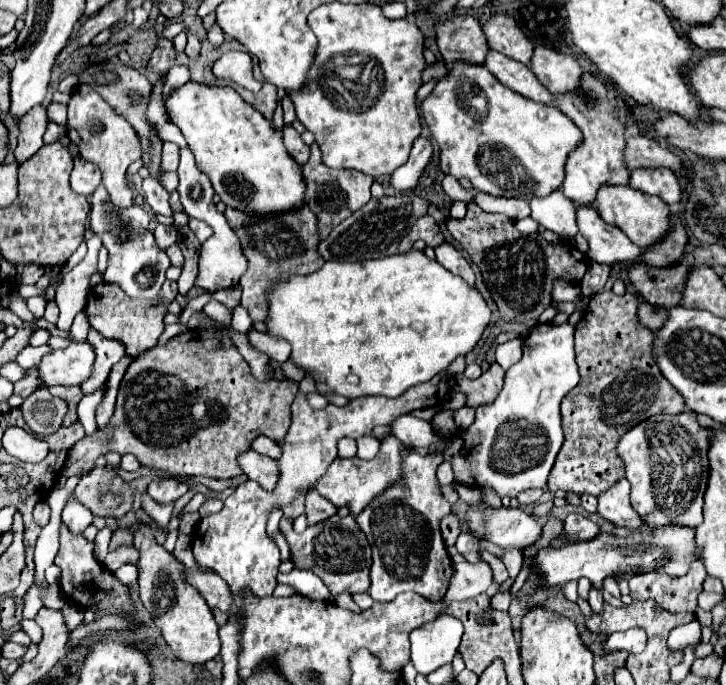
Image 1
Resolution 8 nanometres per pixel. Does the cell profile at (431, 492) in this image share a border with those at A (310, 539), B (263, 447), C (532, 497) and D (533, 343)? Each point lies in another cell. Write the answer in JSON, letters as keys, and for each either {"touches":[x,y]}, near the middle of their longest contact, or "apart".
{"A":{"touches":[370,550]},"B":"apart","C":"apart","D":{"touches":[441,450]}}

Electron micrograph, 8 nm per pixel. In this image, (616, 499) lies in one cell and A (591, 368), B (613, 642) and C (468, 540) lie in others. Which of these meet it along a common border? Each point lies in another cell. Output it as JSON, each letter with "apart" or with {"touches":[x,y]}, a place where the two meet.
{"A":{"touches":[611,486]},"B":"apart","C":"apart"}

